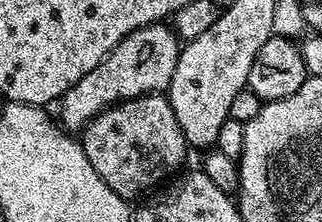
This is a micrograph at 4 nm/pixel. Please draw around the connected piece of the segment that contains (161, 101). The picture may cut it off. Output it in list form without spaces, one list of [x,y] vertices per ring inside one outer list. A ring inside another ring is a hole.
[[[162,93],[123,99],[107,107],[86,124],[80,142],[88,161],[92,161],[92,169],[104,177],[104,185],[127,201],[137,200],[169,180],[188,152],[180,121],[176,121],[170,100]]]

